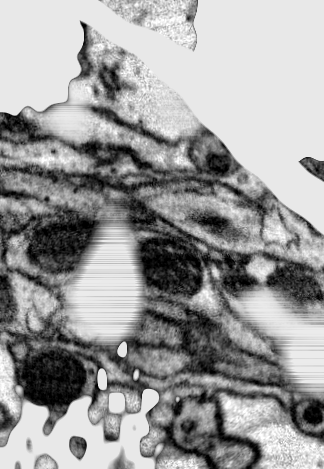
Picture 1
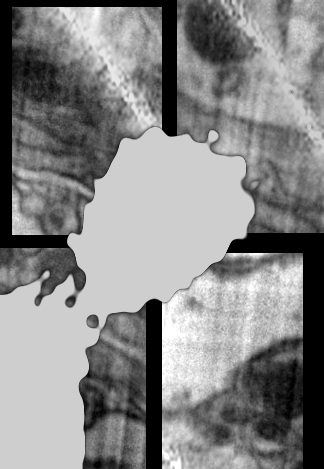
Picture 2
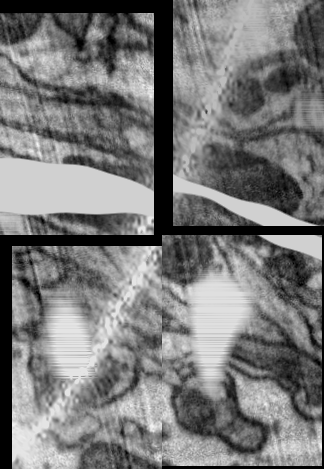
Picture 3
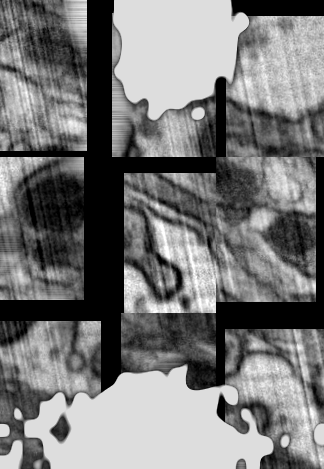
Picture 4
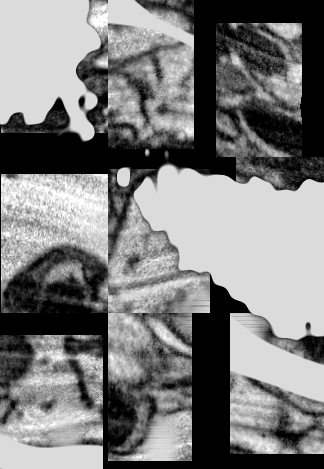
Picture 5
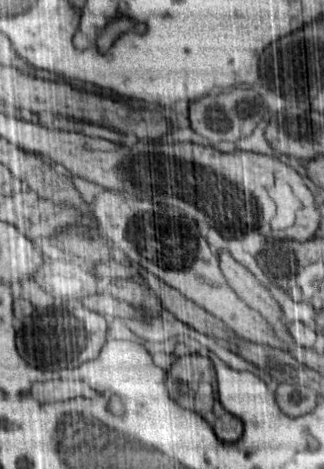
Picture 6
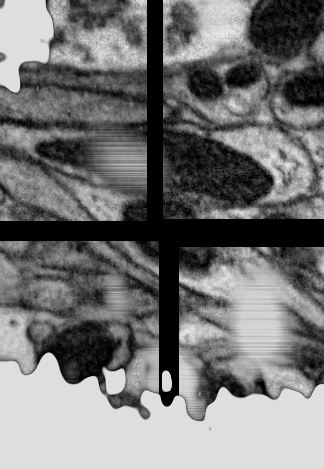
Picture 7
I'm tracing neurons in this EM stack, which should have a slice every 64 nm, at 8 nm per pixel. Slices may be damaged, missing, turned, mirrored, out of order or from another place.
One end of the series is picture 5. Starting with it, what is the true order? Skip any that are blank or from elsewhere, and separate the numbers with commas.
5, 2, 1, 4, 6, 3, 7

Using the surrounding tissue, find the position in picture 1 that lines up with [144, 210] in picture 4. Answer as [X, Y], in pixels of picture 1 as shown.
[215, 393]

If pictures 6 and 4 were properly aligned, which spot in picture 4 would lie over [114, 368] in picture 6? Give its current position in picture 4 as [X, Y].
[254, 380]

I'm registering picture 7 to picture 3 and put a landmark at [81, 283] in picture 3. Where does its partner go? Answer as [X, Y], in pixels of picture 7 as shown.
[68, 250]

